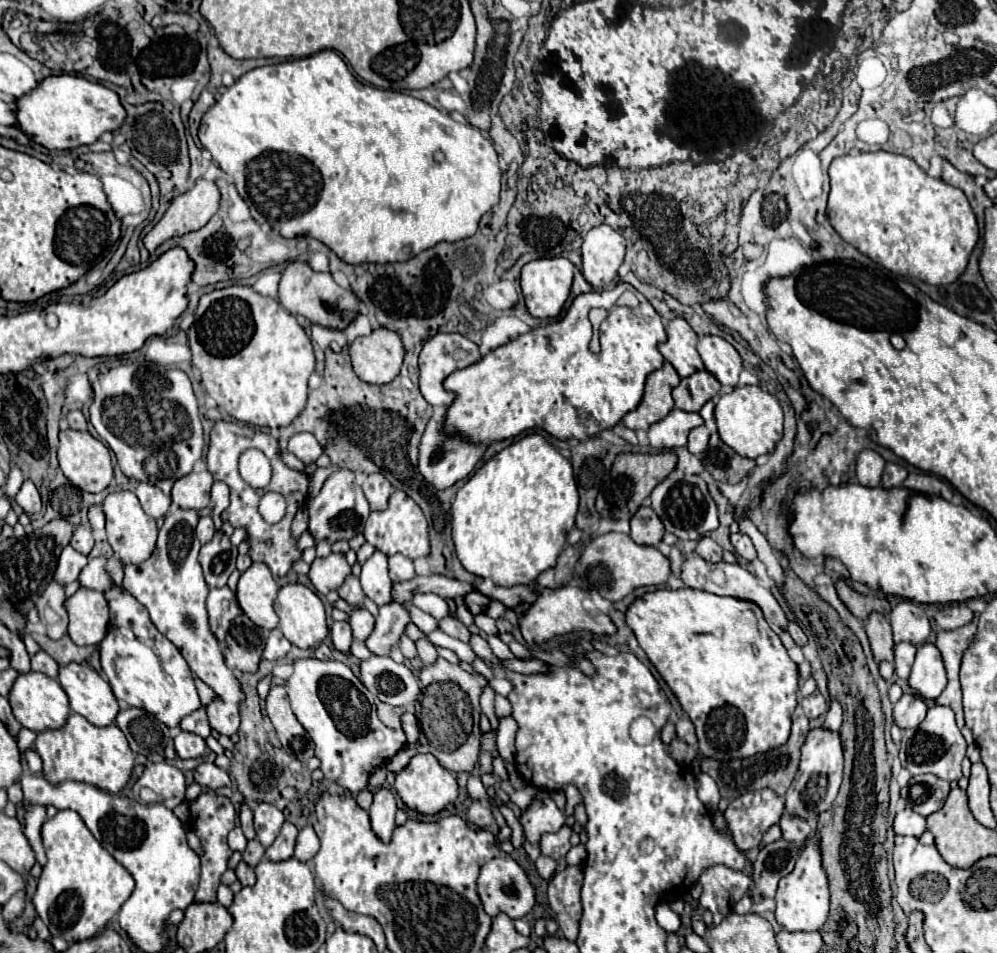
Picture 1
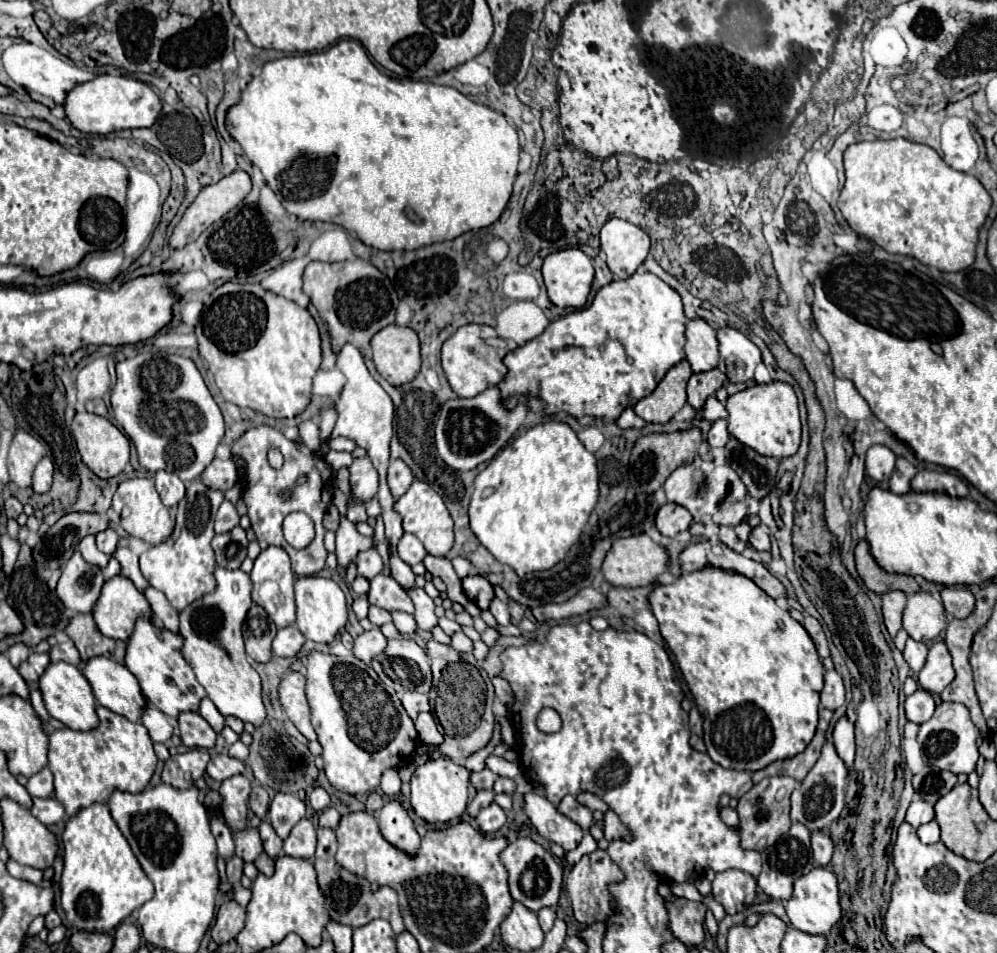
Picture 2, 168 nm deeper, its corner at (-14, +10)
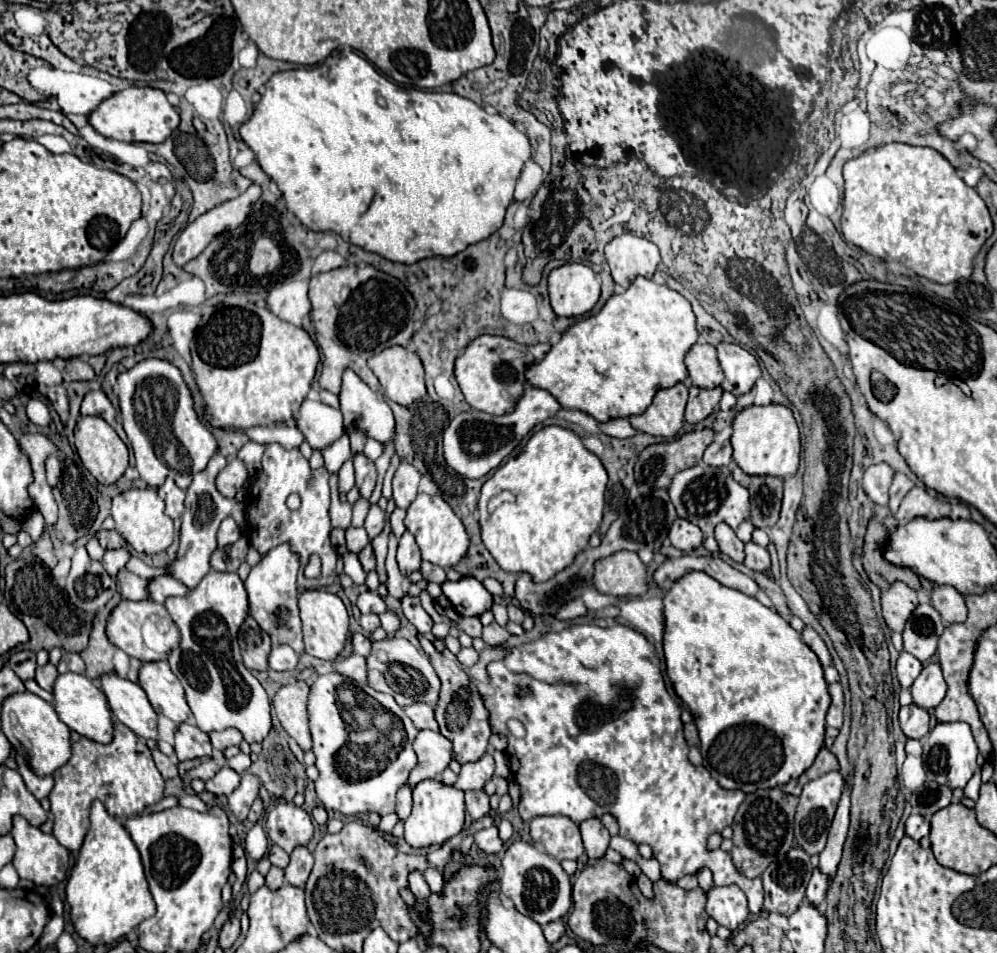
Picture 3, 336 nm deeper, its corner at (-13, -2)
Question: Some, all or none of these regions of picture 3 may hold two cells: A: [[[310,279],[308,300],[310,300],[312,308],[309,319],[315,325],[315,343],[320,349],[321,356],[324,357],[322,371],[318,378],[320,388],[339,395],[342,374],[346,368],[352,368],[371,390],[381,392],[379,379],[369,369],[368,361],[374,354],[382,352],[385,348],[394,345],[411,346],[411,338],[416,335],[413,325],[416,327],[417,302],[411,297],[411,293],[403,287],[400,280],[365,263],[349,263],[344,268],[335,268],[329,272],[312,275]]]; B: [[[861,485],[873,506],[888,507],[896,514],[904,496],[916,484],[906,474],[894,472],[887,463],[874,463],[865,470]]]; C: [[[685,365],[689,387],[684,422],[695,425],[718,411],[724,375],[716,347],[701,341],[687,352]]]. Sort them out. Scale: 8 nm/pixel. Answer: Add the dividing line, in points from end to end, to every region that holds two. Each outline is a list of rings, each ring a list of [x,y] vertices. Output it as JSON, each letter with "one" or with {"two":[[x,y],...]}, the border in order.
{"A":"one","B":{"two":[[896,472],[893,475],[887,492],[888,506]]},"C":{"two":[[689,385],[692,384],[703,388],[719,386]]}}

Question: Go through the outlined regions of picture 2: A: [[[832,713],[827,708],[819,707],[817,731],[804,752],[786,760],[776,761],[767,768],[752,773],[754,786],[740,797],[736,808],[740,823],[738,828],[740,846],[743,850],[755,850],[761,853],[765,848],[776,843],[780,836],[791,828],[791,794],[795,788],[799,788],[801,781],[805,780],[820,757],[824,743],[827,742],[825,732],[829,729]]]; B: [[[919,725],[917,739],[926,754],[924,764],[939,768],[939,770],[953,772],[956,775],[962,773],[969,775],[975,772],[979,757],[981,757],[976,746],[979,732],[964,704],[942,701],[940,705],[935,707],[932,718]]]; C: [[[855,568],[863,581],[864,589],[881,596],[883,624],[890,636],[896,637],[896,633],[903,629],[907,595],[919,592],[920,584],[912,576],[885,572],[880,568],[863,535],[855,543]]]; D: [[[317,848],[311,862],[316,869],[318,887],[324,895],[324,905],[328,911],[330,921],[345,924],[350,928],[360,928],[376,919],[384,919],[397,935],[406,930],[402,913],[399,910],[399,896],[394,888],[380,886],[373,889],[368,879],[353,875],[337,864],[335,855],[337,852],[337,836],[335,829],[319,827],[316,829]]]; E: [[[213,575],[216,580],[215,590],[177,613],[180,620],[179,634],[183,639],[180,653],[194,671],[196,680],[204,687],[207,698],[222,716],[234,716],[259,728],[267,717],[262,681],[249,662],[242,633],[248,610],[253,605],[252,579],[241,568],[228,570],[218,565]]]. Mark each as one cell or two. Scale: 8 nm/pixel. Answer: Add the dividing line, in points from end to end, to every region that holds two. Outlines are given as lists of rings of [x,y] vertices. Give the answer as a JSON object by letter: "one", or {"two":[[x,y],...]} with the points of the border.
{"A":{"two":[[800,781],[789,775],[771,775],[754,783]]},"B":"one","C":{"two":[[880,595],[889,589],[900,589],[906,595]]},"D":"one","E":"one"}

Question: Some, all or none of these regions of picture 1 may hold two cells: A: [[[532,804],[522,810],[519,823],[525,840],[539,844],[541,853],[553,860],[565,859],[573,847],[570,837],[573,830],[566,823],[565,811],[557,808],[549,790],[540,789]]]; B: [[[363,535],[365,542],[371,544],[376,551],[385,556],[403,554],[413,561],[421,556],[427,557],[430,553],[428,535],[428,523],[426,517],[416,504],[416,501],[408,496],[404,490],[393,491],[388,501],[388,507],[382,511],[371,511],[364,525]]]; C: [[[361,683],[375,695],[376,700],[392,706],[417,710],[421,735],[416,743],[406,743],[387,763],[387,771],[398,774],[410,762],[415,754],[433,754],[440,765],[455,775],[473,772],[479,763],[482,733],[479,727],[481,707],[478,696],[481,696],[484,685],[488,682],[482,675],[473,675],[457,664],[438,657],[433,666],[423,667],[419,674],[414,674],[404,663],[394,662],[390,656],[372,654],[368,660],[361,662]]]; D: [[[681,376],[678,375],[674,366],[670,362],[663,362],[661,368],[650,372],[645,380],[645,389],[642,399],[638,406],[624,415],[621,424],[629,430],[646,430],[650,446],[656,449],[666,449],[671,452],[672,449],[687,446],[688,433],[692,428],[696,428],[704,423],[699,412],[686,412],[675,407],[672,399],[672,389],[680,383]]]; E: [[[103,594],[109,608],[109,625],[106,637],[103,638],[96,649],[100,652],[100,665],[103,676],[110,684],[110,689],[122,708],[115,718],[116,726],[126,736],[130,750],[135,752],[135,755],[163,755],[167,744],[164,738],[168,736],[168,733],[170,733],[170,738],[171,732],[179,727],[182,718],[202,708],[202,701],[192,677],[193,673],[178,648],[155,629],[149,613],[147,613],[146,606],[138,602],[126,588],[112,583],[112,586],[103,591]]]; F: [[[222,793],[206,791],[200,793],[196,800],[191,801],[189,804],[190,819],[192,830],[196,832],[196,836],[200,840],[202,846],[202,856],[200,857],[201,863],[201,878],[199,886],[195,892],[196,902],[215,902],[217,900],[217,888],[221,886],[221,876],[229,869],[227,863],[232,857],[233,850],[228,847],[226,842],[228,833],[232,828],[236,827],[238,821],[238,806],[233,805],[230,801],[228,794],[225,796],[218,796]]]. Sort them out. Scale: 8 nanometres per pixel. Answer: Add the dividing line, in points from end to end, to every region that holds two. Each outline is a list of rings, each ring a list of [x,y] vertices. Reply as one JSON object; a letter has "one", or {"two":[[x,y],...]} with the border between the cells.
{"A":{"two":[[564,823],[559,829],[545,833],[539,840],[539,843]]},"B":"one","C":{"two":[[418,674],[417,678],[420,687],[419,703]]},"D":{"two":[[675,407],[660,419],[646,430]]},"E":{"two":[[122,708],[125,706],[142,707],[172,730]]},"F":"one"}

